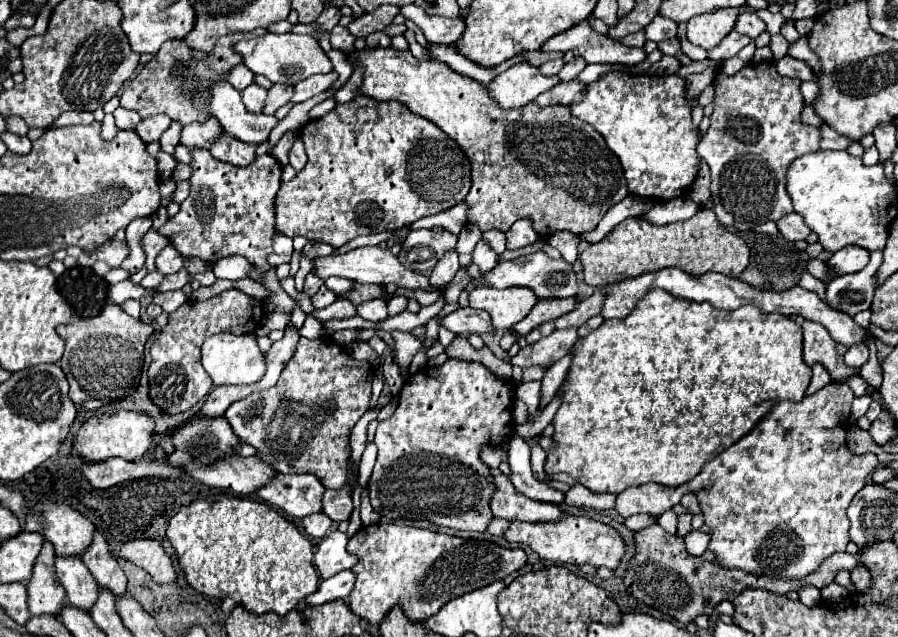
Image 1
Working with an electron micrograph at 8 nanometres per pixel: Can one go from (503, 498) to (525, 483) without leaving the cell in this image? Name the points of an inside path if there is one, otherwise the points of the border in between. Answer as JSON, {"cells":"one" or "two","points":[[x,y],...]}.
{"cells":"two","points":[[510,476],[511,484],[514,484],[514,487],[520,493],[522,493],[523,496],[529,497],[530,499],[535,499],[539,502],[559,505]]}

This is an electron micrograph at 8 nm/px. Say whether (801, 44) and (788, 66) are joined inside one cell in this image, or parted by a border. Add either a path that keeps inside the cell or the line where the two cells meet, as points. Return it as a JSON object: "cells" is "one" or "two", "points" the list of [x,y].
{"cells":"two","points":[[788,54],[790,54],[792,57],[805,61],[815,71],[815,73]]}

